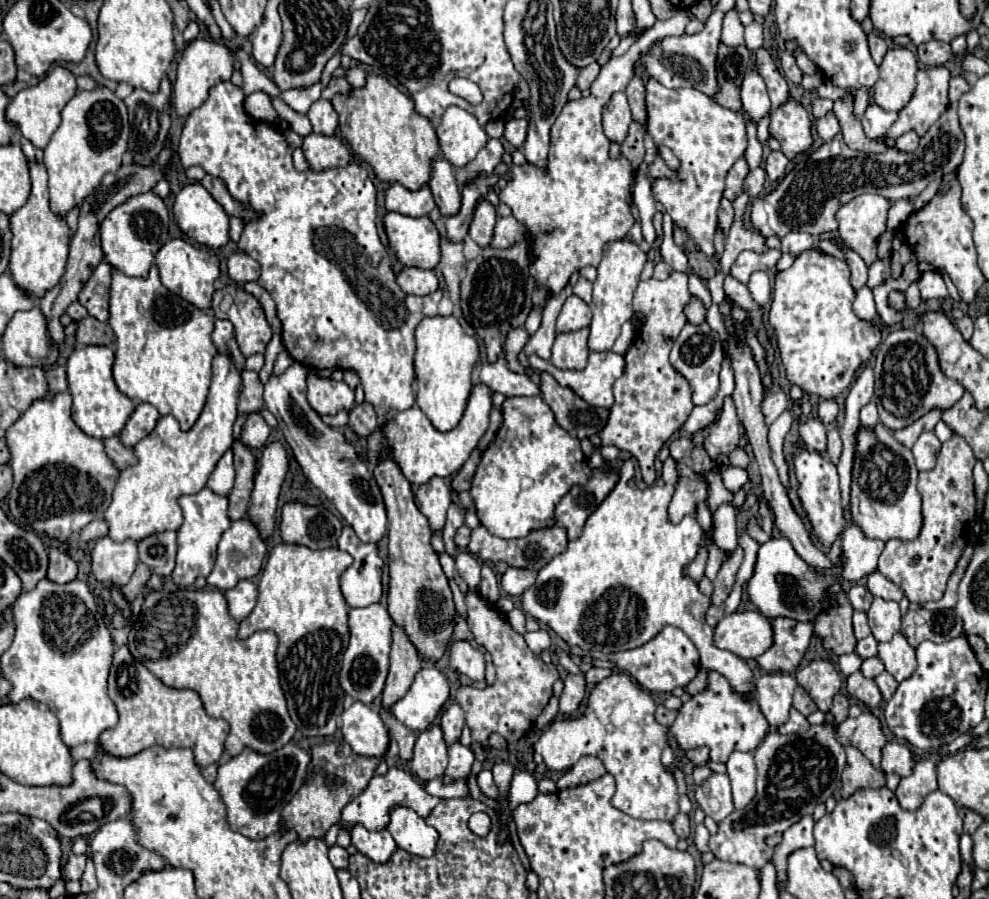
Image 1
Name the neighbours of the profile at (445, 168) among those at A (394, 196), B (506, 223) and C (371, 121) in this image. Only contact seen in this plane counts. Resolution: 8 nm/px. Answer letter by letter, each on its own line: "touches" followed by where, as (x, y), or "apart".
A: touches (432, 195)
B: apart
C: touches (431, 168)

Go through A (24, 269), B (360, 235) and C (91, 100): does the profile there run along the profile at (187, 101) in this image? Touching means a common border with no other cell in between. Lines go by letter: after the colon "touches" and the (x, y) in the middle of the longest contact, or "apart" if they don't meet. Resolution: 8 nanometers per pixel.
A: apart
B: touches (207, 97)
C: apart

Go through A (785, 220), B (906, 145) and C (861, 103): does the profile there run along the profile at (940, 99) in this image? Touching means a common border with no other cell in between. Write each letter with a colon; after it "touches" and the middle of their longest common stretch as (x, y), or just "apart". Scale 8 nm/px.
A: touches (943, 111)
B: touches (909, 131)
C: apart

